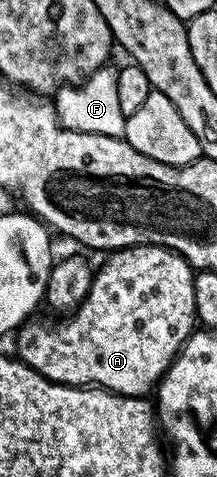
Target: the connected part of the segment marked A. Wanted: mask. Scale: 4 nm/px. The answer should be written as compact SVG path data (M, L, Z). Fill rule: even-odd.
M127 246L124 250L116 250L106 255L107 263L94 271L91 279L91 287L85 296L85 300L70 316L63 316L60 322L35 322L28 321L19 327L18 361L23 362L29 368L33 368L41 376L45 376L51 382L60 382L66 386L89 386L101 390L111 390L114 394L124 394L130 398L141 398L151 393L158 387L164 372L170 368L171 361L179 354L179 349L187 343L187 338L197 326L197 317L194 304L194 280L196 271L192 270L188 262L180 254L174 254L172 250L166 250L164 246Z

